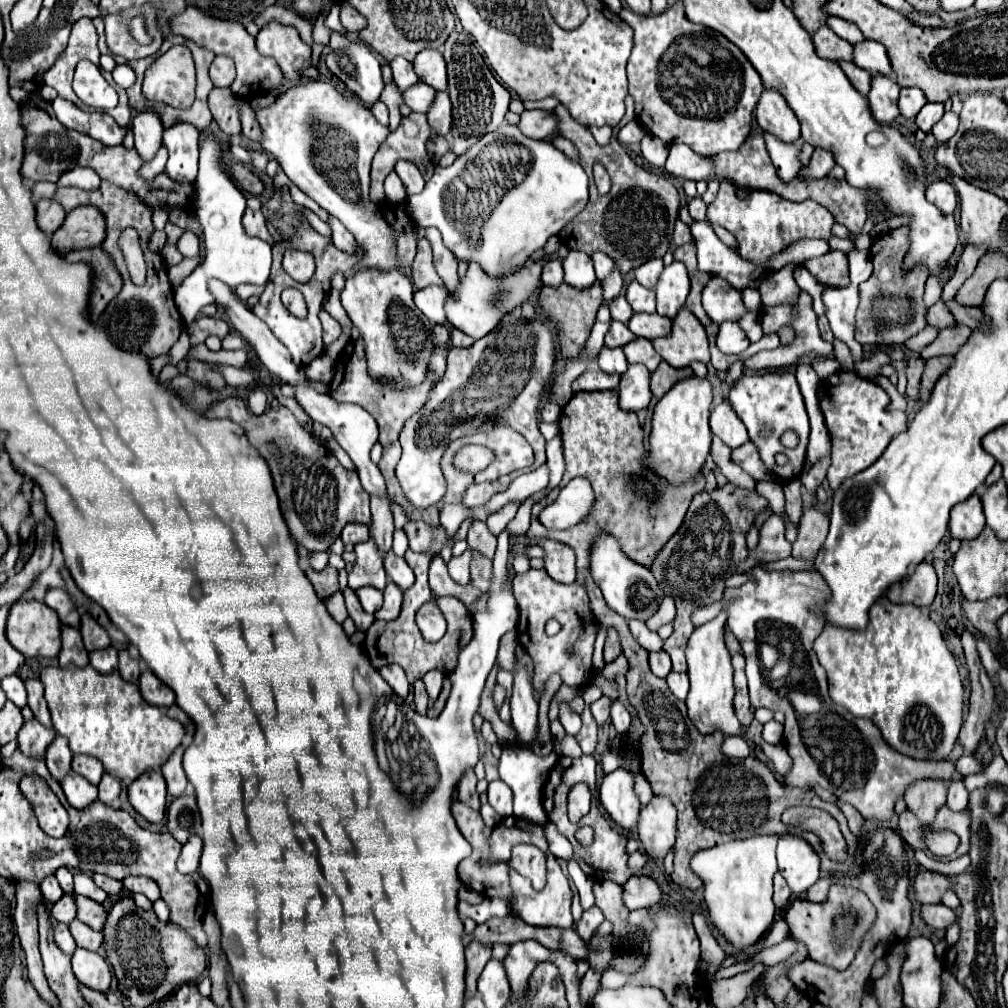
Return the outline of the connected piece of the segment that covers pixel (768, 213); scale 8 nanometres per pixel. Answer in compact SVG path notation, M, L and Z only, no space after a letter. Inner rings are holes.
M726 179L720 181L720 191L708 205L708 219L722 225L736 237L738 253L742 259L762 267L766 267L776 253L788 249L800 239L832 239L834 225L834 217L830 215L830 211L812 199L794 203L770 191L752 191L746 199L738 199L734 183Z

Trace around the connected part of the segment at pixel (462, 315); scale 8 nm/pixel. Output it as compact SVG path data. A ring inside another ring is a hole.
M530 261L530 265L520 267L516 273L508 275L506 279L490 279L480 269L478 263L470 263L464 281L460 281L458 289L452 295L448 295L448 301L446 301L446 307L444 307L450 325L460 329L462 333L470 335L472 339L484 337L486 333L490 333L496 327L496 323L506 313L514 311L526 299L530 299L530 295L538 287L540 273L542 273L542 261Z

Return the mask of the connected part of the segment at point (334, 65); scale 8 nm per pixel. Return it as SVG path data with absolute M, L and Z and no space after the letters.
M350 41L348 51L328 53L324 55L326 67L346 83L350 91L354 91L366 105L378 101L384 81L380 73L380 63L362 41Z

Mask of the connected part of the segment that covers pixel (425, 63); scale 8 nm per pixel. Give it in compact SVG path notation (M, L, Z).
M438 49L420 51L414 59L414 71L422 83L434 87L436 91L446 91L446 63Z

